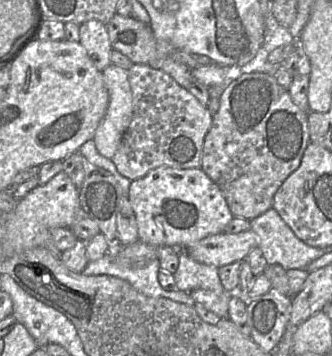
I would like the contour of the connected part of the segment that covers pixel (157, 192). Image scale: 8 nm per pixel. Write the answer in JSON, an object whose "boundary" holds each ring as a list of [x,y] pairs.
{"boundary":[[[155,168],[131,182],[128,198],[135,213],[139,240],[153,247],[186,249],[210,235],[224,233],[234,218],[222,191],[201,168]]]}

